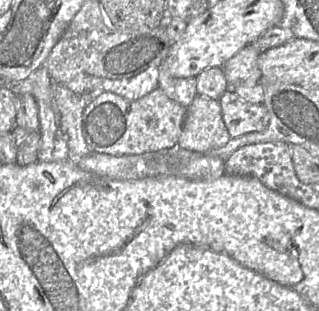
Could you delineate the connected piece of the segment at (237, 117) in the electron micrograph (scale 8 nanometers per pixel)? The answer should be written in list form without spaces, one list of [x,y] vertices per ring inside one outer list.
[[[229,90],[218,100],[231,138],[261,132],[268,127],[270,115],[264,104],[251,104]]]

